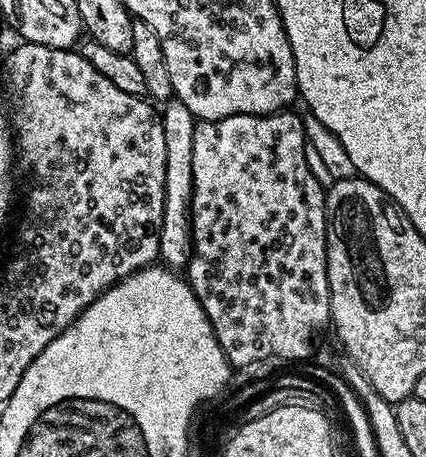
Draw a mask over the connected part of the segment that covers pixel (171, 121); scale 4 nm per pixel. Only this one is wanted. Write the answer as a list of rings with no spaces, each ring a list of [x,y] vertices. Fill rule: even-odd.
[[[174,98],[164,103],[160,119],[163,124],[163,138],[166,141],[167,163],[164,172],[164,212],[163,224],[160,226],[158,257],[166,267],[179,270],[188,265],[192,254],[192,215],[189,206],[193,198],[192,149],[197,119],[185,104]]]

